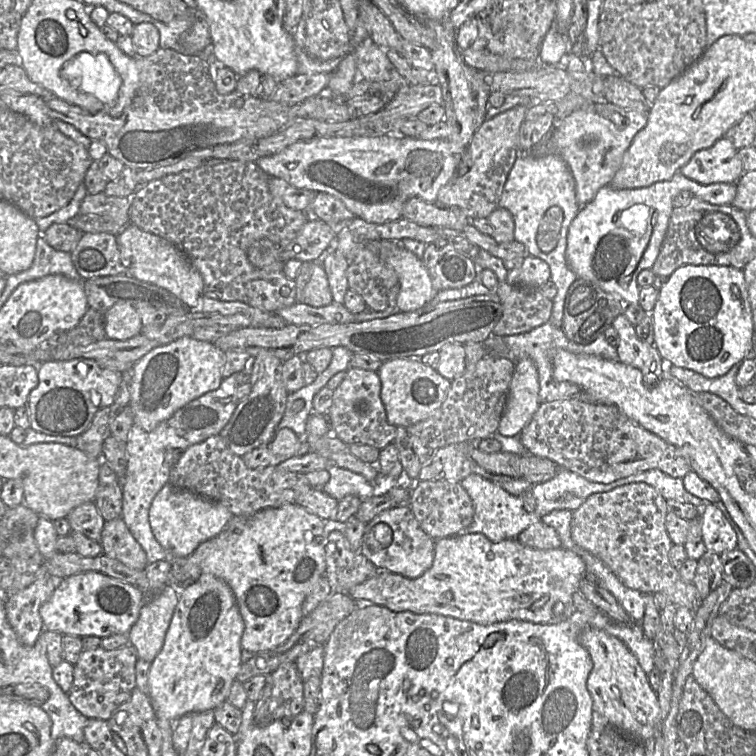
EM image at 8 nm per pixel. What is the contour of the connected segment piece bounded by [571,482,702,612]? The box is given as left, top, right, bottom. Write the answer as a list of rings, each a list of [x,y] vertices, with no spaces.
[[[644,482],[629,483],[607,492],[590,495],[573,511],[571,537],[578,546],[605,563],[626,587],[643,595],[663,593],[674,606],[684,606],[695,612],[702,601],[698,591],[693,583],[686,583],[681,579],[678,570],[669,560],[669,551],[673,543],[665,527],[667,513],[667,500],[652,486]]]

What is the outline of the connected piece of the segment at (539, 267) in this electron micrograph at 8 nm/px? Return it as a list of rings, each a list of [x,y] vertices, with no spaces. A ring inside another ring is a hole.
[[[526,255],[522,264],[507,273],[506,283],[512,286],[539,289],[550,280],[549,265],[536,257]]]

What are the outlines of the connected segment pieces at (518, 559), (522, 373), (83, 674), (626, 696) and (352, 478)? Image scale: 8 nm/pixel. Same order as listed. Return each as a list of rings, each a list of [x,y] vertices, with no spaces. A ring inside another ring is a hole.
[[[460,533],[434,541],[433,564],[420,577],[410,579],[387,570],[379,570],[374,577],[353,587],[348,595],[354,600],[370,601],[395,612],[440,614],[482,625],[510,620],[556,624],[570,618],[576,611],[573,595],[579,592],[587,568],[583,559],[571,550],[537,549],[526,546],[517,539],[492,542],[481,533]]]
[[[522,358],[515,364],[497,432],[503,436],[519,435],[539,405],[537,367],[530,358]]]
[[[131,644],[115,650],[102,647],[84,650],[74,665],[73,683],[68,693],[70,702],[88,719],[108,721],[113,712],[129,700],[136,687],[137,660],[137,651]]]
[[[586,627],[580,633],[579,641],[588,651],[593,664],[586,683],[593,711],[599,712],[618,730],[639,742],[659,732],[661,709],[658,694],[626,645],[605,630],[595,627]]]
[[[330,463],[327,470],[330,477],[322,490],[336,500],[340,501],[347,495],[355,495],[361,500],[375,496],[375,485],[363,475],[339,467],[334,463]]]

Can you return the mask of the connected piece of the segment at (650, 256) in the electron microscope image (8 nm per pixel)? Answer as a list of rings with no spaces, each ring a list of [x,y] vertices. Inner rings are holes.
[[[677,171],[669,180],[656,182],[648,187],[636,189],[615,189],[610,184],[600,188],[589,203],[582,206],[571,222],[567,235],[566,259],[577,278],[598,285],[605,292],[623,300],[626,305],[639,305],[640,287],[637,276],[644,269],[650,269],[662,246],[670,216],[673,200],[681,191],[689,191],[693,196],[714,205],[731,204],[736,195],[735,183],[699,184]]]

